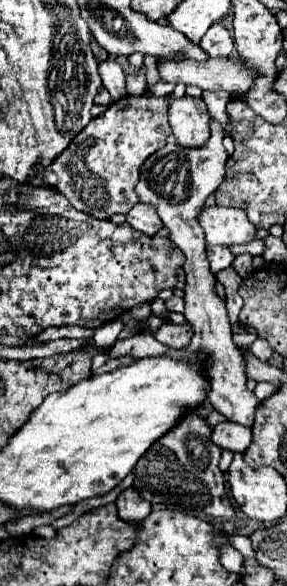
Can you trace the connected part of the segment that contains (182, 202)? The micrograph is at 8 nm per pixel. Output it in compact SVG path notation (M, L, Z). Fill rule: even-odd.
M211 119L211 135L209 141L203 147L189 149L183 147L181 155L181 145L165 145L157 153L153 153L143 165L139 173L139 183L135 187L137 195L141 201L155 205L159 217L163 219L165 229L169 231L169 239L183 251L185 255L185 275L187 275L187 285L185 285L185 319L193 327L193 339L185 350L176 350L167 345L161 345L151 333L135 335L133 339L117 341L111 349L111 357L121 357L121 355L131 355L131 357L145 357L145 355L169 355L174 359L191 359L195 361L197 351L209 351L207 361L205 361L205 373L211 381L211 391L209 391L209 403L227 419L245 427L253 425L253 415L259 405L257 397L253 391L247 389L247 375L245 375L245 361L241 351L231 339L231 323L225 311L225 301L217 297L215 293L215 275L209 269L209 261L205 257L205 237L203 229L199 225L199 213L205 205L205 199L215 193L215 189L223 181L225 173L225 161L227 153L223 147L223 137L225 131L219 121Z

